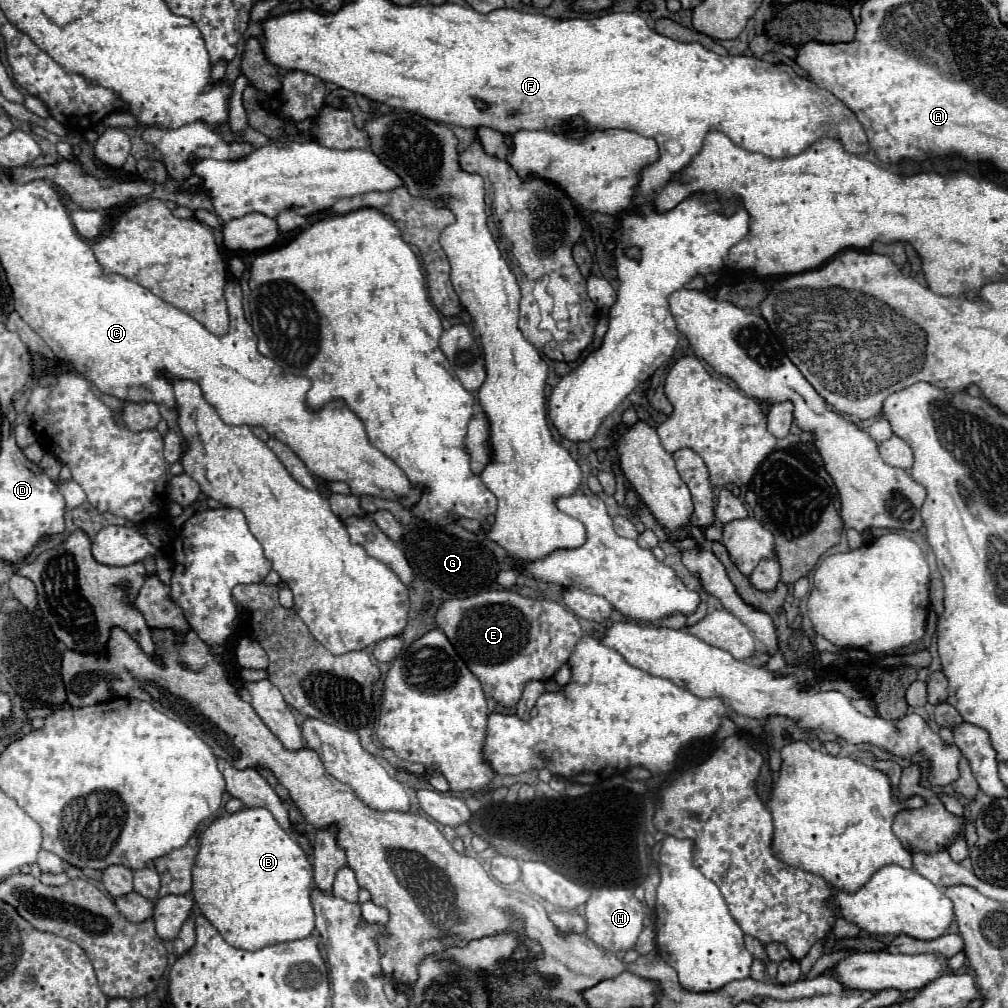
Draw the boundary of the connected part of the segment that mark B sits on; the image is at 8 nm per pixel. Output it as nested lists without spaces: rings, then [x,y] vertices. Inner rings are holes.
[[[242,808],[234,814],[220,816],[200,836],[200,850],[192,868],[192,896],[198,910],[234,948],[260,950],[270,944],[310,936],[314,932],[310,888],[312,864],[308,856],[266,808]]]

